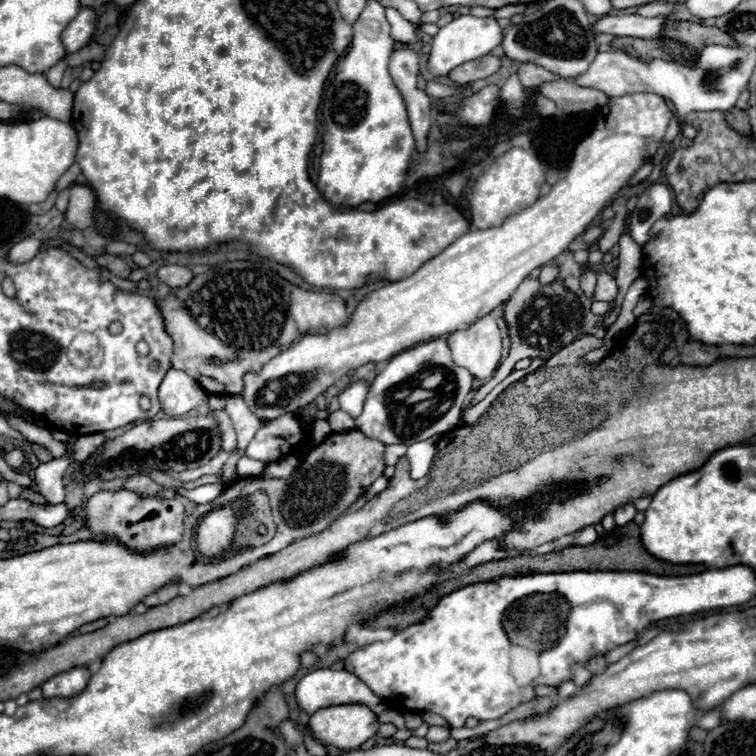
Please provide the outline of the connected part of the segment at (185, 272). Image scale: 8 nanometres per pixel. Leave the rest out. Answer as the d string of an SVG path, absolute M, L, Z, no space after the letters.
M167 264L157 270L157 278L161 278L171 288L183 288L193 280L193 272L187 266Z

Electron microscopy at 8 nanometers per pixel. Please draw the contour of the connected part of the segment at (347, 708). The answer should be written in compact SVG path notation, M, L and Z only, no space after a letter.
M343 704L321 708L309 718L309 730L325 746L355 750L377 730L377 716L363 704Z

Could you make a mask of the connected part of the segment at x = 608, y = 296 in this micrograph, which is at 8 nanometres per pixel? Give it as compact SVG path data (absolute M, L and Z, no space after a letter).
M599 272L597 274L597 288L595 288L595 300L603 300L603 302L613 302L619 294L619 286L613 278L613 274L609 272Z

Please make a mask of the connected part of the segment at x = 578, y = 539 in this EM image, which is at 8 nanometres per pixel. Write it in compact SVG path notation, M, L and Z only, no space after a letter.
M587 526L587 528L583 528L581 532L577 532L577 534L575 534L575 540L573 540L573 544L589 546L589 544L593 544L597 538L599 538L599 536L597 536L597 532L593 530L593 526Z

